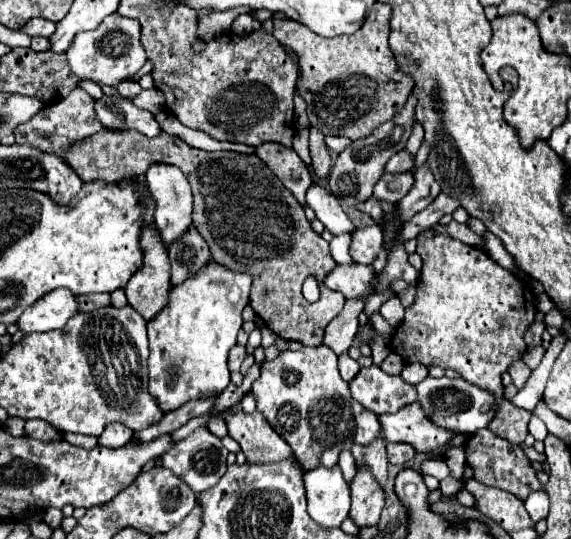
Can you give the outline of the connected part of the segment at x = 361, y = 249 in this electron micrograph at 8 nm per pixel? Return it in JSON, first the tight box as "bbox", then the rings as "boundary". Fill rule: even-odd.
{"bbox":[350,224,384,264],"boundary":[[[376,224],[356,230],[352,234],[352,244],[350,244],[352,260],[356,264],[372,264],[382,248],[382,240],[384,240],[382,230]]]}

